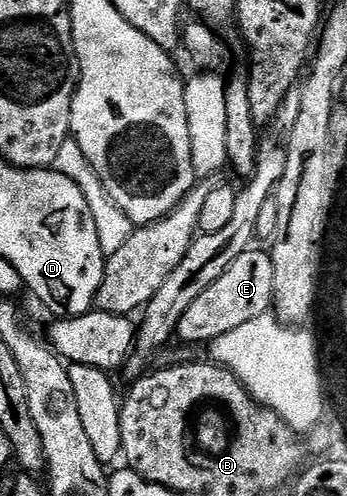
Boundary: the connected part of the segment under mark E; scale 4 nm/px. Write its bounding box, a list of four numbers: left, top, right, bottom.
[177,247,275,345]

